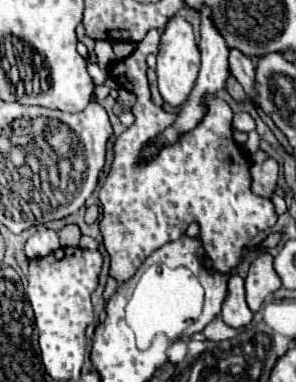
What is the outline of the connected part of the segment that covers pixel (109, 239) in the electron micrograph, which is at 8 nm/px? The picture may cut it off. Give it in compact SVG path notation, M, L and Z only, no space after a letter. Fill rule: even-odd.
M152 29L152 33L136 45L136 51L126 57L126 65L122 65L126 73L116 73L120 87L126 87L138 97L132 107L136 121L116 139L112 171L100 189L100 205L104 211L100 227L104 247L112 259L110 275L118 279L118 283L128 281L138 271L140 263L156 249L168 241L180 239L192 221L200 223L204 251L212 267L228 273L236 269L242 247L248 245L258 233L268 231L278 219L272 201L256 197L250 191L250 157L234 143L230 129L234 113L220 97L208 99L208 113L196 129L184 133L178 143L164 147L152 161L140 163L140 149L176 119L174 113L166 113L150 99L146 57L158 51L158 43L160 31Z

